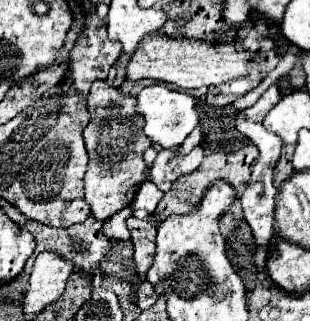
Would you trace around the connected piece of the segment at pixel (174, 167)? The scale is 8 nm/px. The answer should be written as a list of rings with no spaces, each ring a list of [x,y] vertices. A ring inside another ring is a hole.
[[[197,146],[191,154],[187,154],[187,156],[183,156],[183,158],[177,158],[175,154],[177,154],[177,150],[175,150],[175,152],[171,152],[171,150],[161,150],[161,152],[157,154],[153,166],[151,166],[151,178],[149,178],[149,180],[151,180],[153,184],[157,184],[159,190],[163,190],[163,192],[171,190],[171,184],[173,184],[179,176],[195,170],[195,168],[203,162],[205,150],[203,150],[201,146]]]

